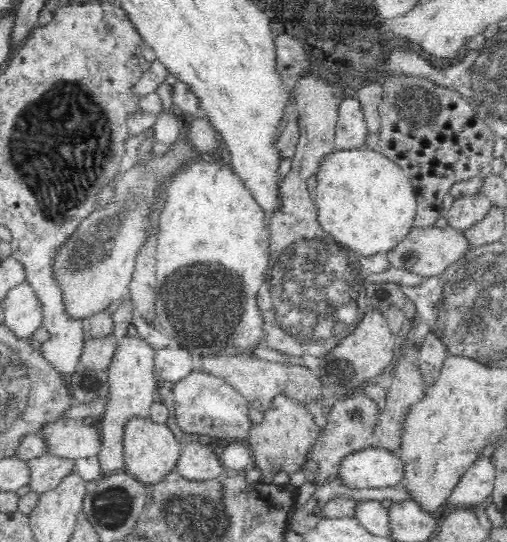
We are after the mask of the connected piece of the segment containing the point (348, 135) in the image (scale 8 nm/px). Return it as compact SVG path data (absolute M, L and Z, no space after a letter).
M349 94L339 105L335 149L364 146L368 132L362 104L355 94Z

